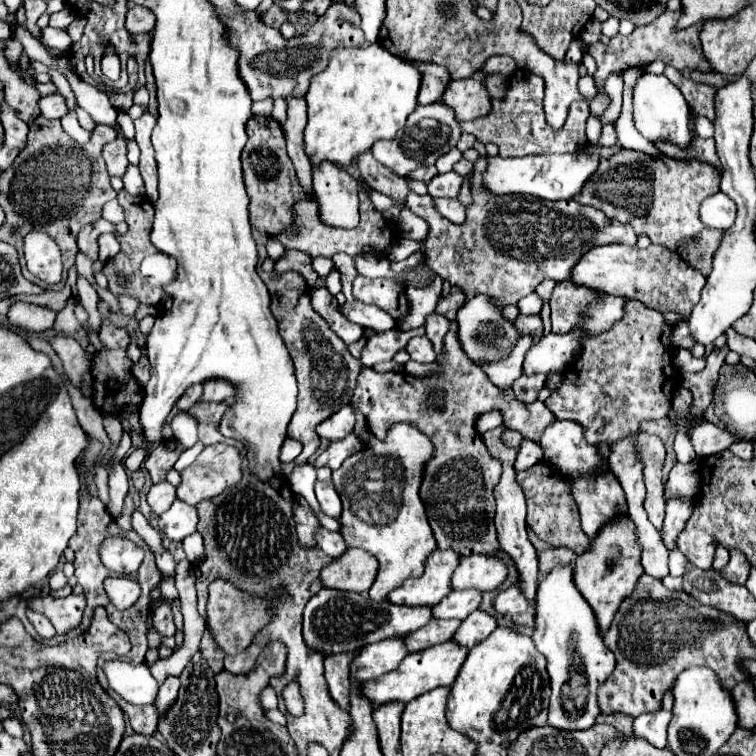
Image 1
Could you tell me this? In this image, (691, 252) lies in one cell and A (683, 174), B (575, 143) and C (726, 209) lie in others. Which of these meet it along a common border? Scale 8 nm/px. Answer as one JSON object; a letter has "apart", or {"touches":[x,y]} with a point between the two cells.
{"A":{"touches":[690,239]},"B":"apart","C":{"touches":[714,228]}}

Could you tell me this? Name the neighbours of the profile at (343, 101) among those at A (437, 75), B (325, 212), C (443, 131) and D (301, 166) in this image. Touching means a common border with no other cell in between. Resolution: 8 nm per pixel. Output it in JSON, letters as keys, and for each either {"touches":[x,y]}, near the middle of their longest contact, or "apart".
{"A":{"touches":[420,81]},"B":{"touches":[330,162]},"C":{"touches":[387,138]},"D":{"touches":[303,133]}}

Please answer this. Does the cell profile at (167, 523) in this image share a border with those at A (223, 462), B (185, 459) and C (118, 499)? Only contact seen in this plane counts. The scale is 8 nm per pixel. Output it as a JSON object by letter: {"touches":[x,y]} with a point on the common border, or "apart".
{"A":{"touches":[185,502]},"B":"apart","C":"apart"}

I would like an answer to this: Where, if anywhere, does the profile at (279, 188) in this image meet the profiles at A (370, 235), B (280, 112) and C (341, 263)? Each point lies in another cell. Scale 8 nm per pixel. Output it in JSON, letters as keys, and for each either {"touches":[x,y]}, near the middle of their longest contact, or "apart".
{"A":{"touches":[295,215]},"B":{"touches":[276,120]},"C":"apart"}

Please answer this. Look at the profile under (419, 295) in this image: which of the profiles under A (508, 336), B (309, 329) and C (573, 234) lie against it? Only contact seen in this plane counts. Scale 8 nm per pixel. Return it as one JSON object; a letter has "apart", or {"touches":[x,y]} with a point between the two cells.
{"A":"apart","B":"apart","C":{"touches":[438,275]}}

